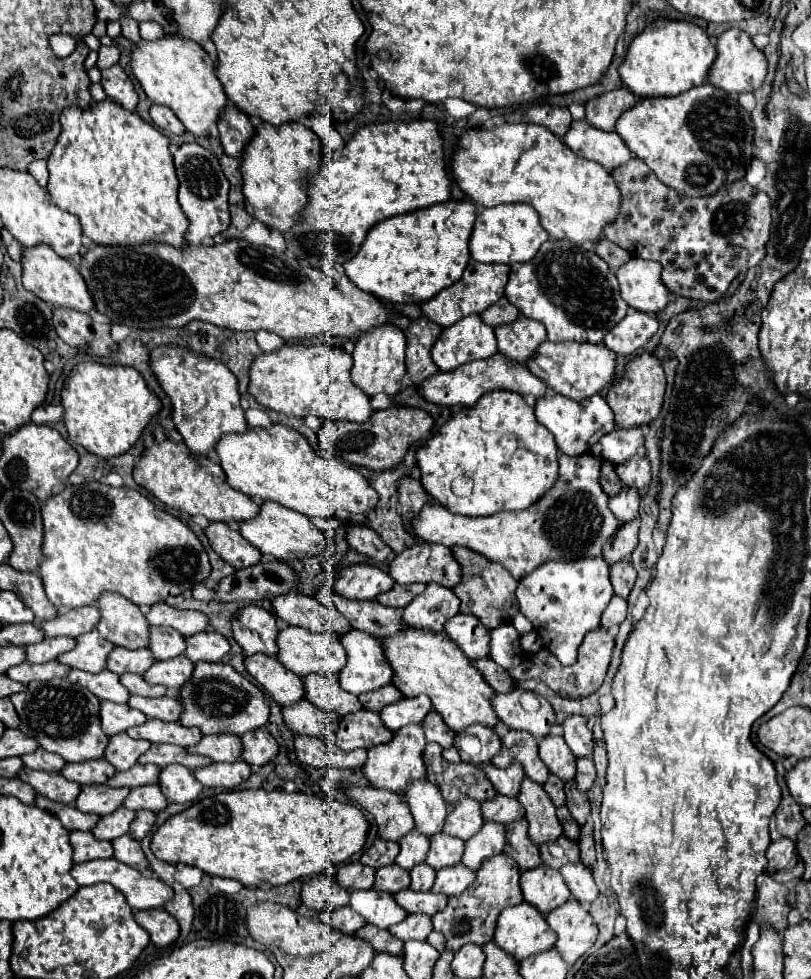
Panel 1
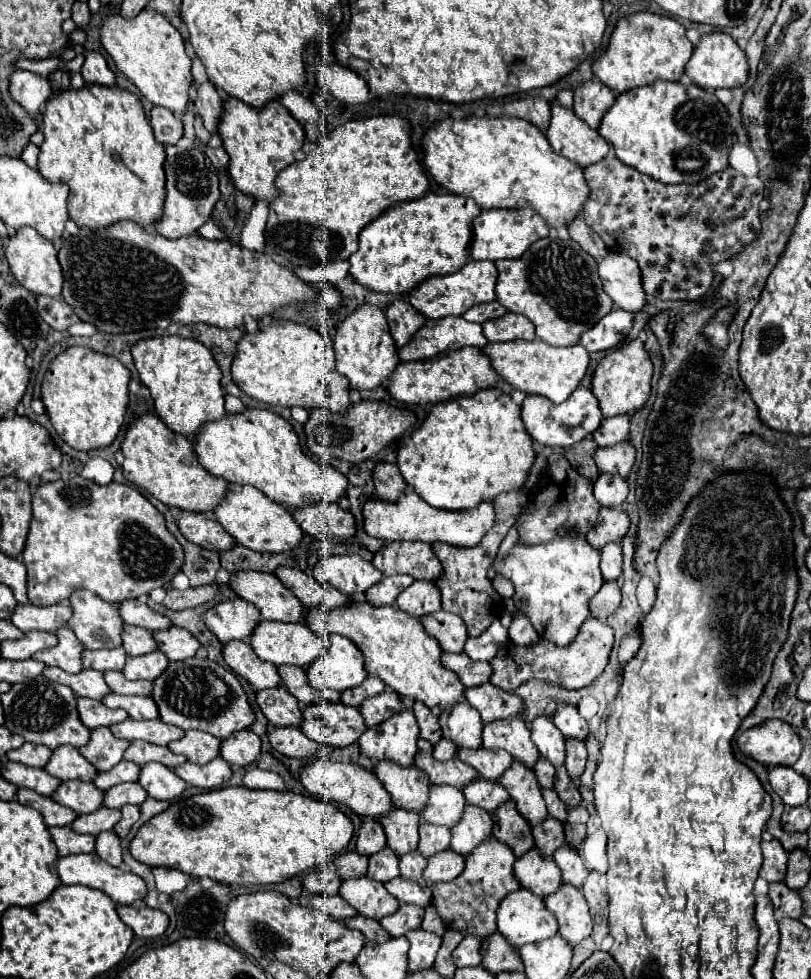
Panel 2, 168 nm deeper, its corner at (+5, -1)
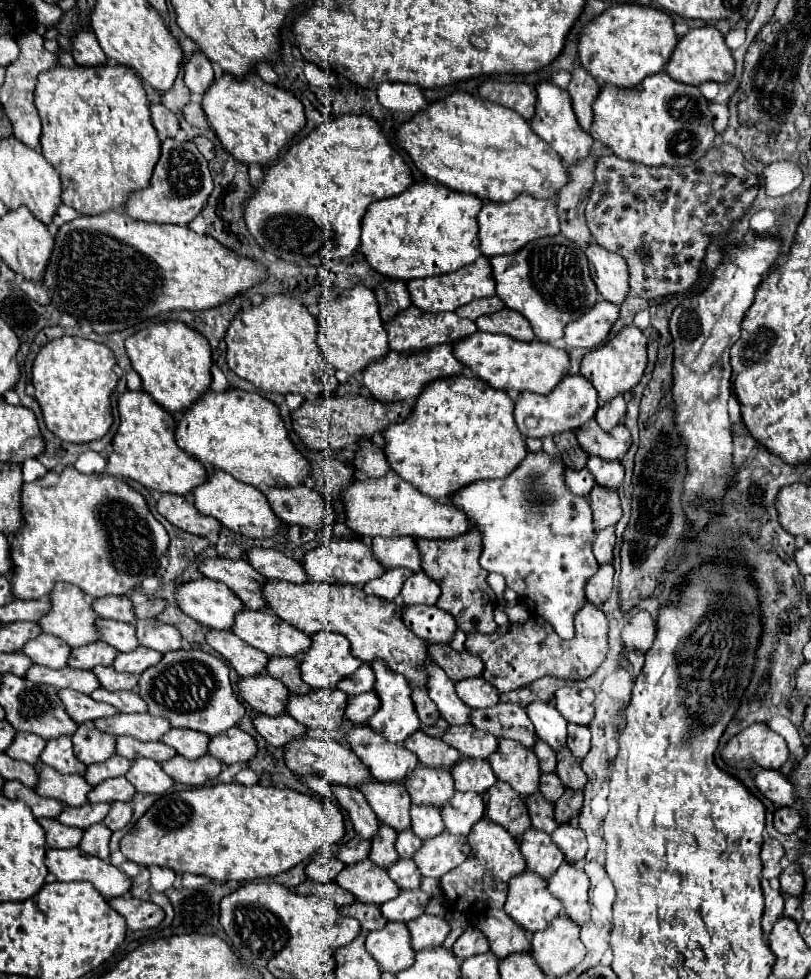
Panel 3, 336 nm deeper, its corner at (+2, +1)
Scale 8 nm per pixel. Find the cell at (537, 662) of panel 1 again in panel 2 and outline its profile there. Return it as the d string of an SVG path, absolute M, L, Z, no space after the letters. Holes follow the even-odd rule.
M589 617L583 621L579 635L569 643L567 647L557 647L545 637L541 637L535 645L507 645L505 657L503 657L503 645L499 645L499 651L495 659L491 659L491 683L503 691L513 691L521 683L527 683L531 679L541 679L541 681L551 681L553 685L563 685L565 689L581 689L591 685L605 669L609 661L609 653L613 647L613 629L595 617Z

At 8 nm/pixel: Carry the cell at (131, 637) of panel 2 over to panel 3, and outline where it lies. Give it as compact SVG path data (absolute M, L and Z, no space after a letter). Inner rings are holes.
M98 619L98 631L100 639L106 641L108 645L116 647L122 653L134 651L138 647L138 639L134 635L134 625L132 623L122 623L122 621L110 621L110 619Z

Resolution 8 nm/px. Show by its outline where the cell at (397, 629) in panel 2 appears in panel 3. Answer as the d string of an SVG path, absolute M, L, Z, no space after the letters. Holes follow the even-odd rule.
M268 581L264 585L266 601L270 611L274 611L280 619L288 621L296 629L314 635L320 631L336 631L348 637L352 645L354 657L364 663L372 663L374 659L382 659L392 671L402 673L410 687L426 689L428 683L428 643L418 639L404 623L402 623L402 607L388 599L378 599L374 595L366 595L356 585L330 585L330 583L304 583L294 585L286 581Z

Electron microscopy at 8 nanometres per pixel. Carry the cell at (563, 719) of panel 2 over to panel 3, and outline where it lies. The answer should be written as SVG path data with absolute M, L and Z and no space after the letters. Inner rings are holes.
M558 689L554 693L554 707L562 713L562 717L568 723L576 723L576 725L590 725L592 717L594 717L594 709L584 703L584 699L580 697L580 693L576 689Z

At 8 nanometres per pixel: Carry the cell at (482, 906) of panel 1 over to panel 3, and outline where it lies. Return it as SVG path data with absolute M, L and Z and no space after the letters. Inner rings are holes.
M484 817L470 831L468 843L470 843L468 859L454 871L442 875L440 879L442 893L448 905L460 913L482 913L486 909L502 909L508 895L508 881L526 869L526 861L520 855L516 839L504 827Z

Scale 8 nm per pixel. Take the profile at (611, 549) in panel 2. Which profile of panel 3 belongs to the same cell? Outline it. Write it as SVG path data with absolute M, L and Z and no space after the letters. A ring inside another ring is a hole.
M608 527L604 531L596 531L594 557L600 565L614 561L614 543L616 543L616 535L614 535L612 527Z

